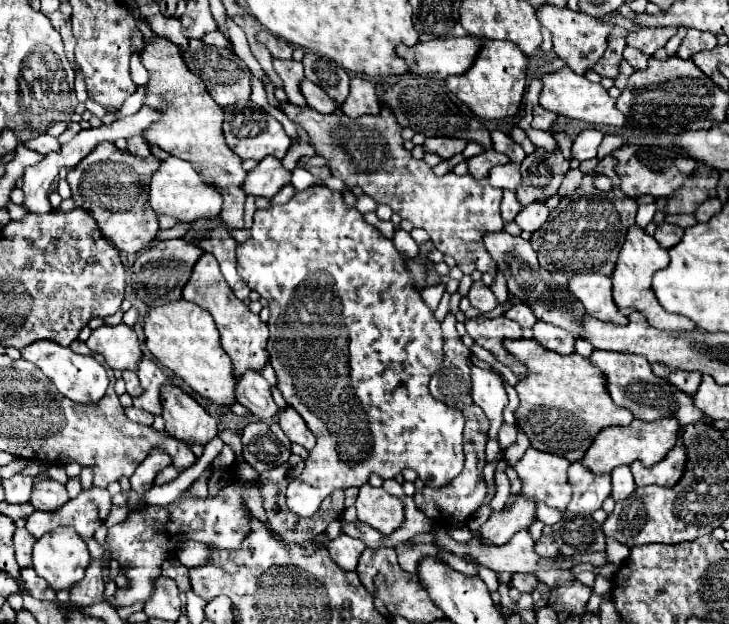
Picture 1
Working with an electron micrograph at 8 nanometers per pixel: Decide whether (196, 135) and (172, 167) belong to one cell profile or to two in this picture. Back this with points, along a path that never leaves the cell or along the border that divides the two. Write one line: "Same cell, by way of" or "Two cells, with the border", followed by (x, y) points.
Two cells, with the border (169, 156), (179, 157), (191, 163), (192, 167), (204, 177), (204, 181), (222, 195), (223, 211), (219, 217)

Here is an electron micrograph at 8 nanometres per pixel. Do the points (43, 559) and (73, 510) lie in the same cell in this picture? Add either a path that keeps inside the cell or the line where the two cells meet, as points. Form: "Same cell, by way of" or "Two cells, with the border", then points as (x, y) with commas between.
Two cells, with the border (37, 540), (53, 528), (63, 526), (75, 528), (78, 535), (87, 540)

